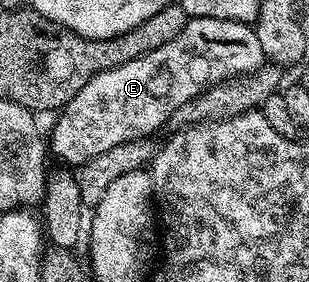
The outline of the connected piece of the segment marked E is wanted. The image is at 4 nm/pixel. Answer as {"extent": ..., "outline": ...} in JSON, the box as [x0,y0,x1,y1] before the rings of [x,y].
{"extent":[49,18,264,166],"outline":[[[221,18],[188,19],[187,25],[181,30],[181,34],[177,34],[177,38],[173,38],[173,42],[165,42],[165,46],[157,46],[157,50],[133,62],[125,62],[125,66],[105,70],[85,82],[79,93],[64,104],[58,113],[59,121],[56,122],[51,136],[49,132],[50,155],[67,164],[80,166],[113,146],[151,138],[163,123],[166,125],[170,121],[175,110],[201,96],[209,85],[222,84],[240,74],[255,74],[264,64],[261,42],[257,42],[257,34],[252,25]]]}

